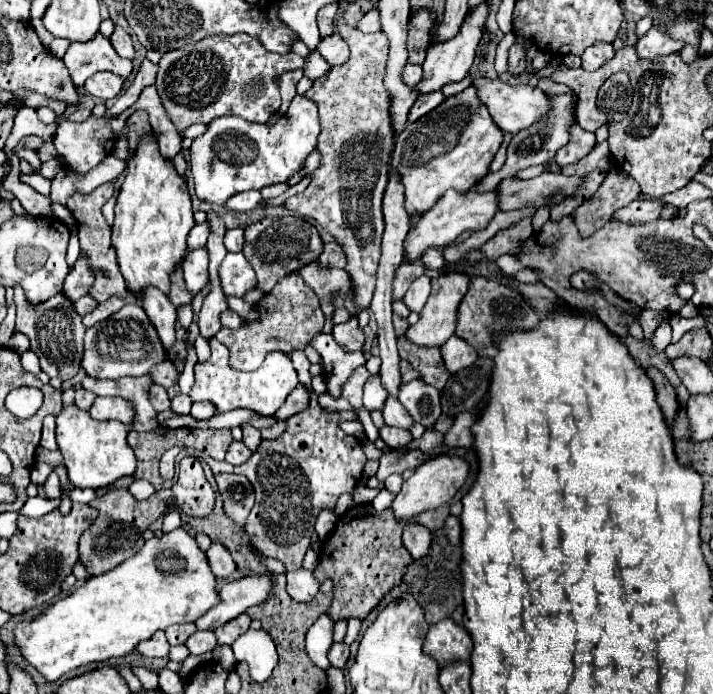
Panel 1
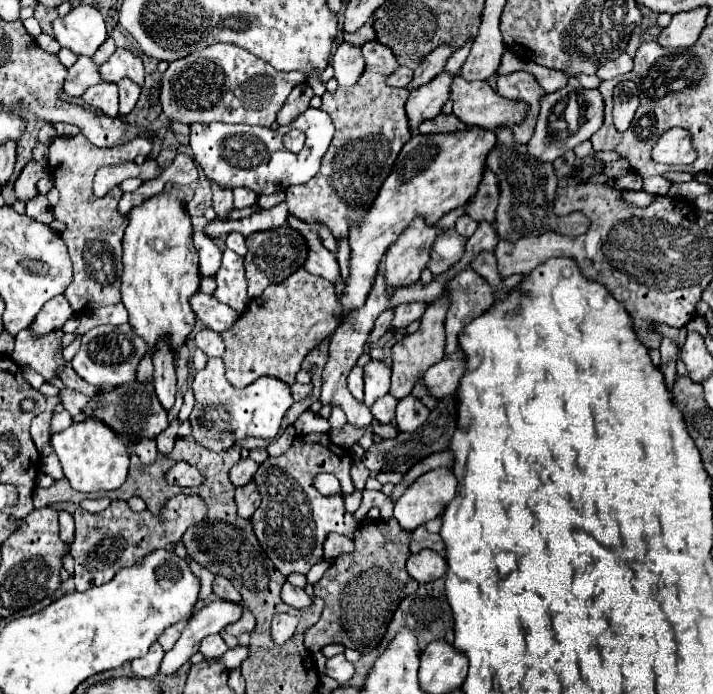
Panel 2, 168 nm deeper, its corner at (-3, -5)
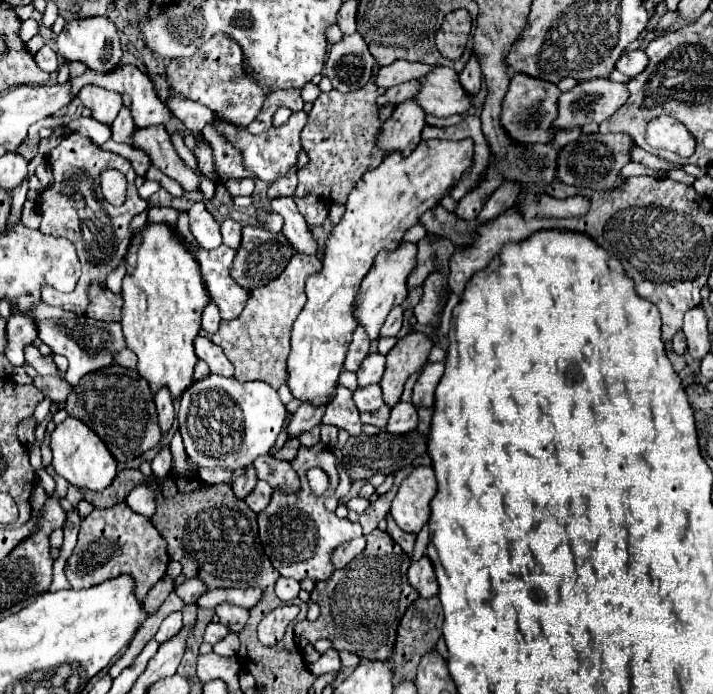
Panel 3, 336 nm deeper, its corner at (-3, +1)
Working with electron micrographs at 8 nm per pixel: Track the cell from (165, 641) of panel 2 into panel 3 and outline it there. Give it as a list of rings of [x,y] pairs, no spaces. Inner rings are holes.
[[[171,613],[169,617],[163,619],[163,623],[161,623],[161,627],[159,627],[157,635],[155,635],[155,641],[157,641],[157,643],[169,641],[171,637],[175,637],[175,635],[181,631],[181,627],[183,627],[181,613]]]

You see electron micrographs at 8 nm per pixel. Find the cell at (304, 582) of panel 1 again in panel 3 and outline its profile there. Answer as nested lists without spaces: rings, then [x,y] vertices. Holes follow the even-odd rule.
[[[279,577],[277,583],[275,583],[275,595],[277,595],[281,601],[285,601],[285,603],[297,599],[299,591],[301,591],[299,581],[293,581],[293,579],[287,579],[287,577]]]

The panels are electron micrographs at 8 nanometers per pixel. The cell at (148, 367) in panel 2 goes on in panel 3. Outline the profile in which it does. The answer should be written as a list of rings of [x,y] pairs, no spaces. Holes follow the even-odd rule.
[[[121,349],[119,353],[113,355],[113,361],[123,365],[123,367],[129,367],[129,369],[135,369],[135,365],[137,365],[137,357],[131,349]]]

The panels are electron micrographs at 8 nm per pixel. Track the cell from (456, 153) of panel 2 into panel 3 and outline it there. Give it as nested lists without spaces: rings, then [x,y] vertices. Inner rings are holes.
[[[411,99],[405,101],[405,105],[397,105],[393,115],[381,125],[375,145],[385,155],[391,155],[385,157],[375,171],[365,173],[365,177],[357,181],[345,203],[345,215],[325,241],[323,269],[311,275],[305,283],[307,303],[293,323],[291,353],[287,361],[287,387],[301,403],[321,407],[331,403],[335,397],[343,359],[357,327],[357,321],[353,321],[351,315],[353,297],[357,295],[357,285],[361,285],[363,277],[373,267],[377,253],[395,251],[405,231],[417,225],[419,217],[427,209],[435,207],[449,189],[453,189],[453,185],[461,179],[461,173],[469,169],[473,161],[471,139],[421,141],[423,127],[425,115]],[[393,151],[399,151],[405,157],[397,157]]]

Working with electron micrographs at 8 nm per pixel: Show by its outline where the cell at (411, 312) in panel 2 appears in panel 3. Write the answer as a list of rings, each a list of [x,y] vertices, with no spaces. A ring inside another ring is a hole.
[[[395,307],[395,309],[391,309],[385,325],[381,327],[379,337],[395,337],[399,333],[401,325],[403,325],[403,309],[401,307]]]

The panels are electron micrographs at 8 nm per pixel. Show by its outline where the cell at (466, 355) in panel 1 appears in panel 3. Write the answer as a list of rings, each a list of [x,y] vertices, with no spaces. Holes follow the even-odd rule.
[[[443,363],[425,365],[421,377],[417,379],[417,383],[413,387],[413,395],[411,395],[411,403],[415,407],[431,407],[433,405],[435,387],[437,387],[443,371],[445,371],[445,365]]]

